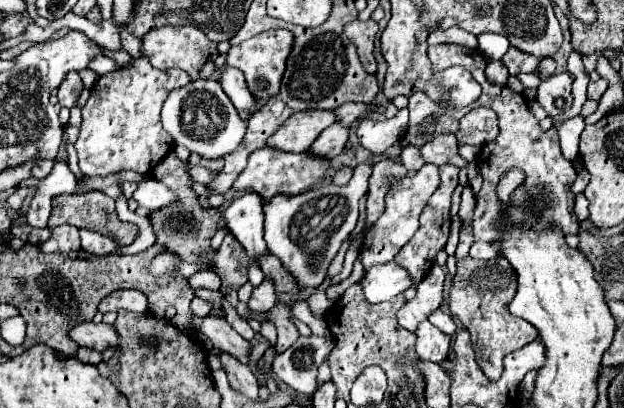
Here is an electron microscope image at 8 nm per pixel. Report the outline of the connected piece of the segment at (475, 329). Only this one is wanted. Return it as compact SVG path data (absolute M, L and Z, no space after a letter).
M466 257L458 261L458 273L450 289L448 305L452 315L456 315L470 331L478 363L490 381L496 381L502 375L502 361L506 353L512 353L524 347L526 343L538 339L538 329L534 329L534 325L514 317L508 311L508 305L514 299L516 291L518 291L516 273L514 269L510 269L510 263L504 257L494 257L488 261Z

